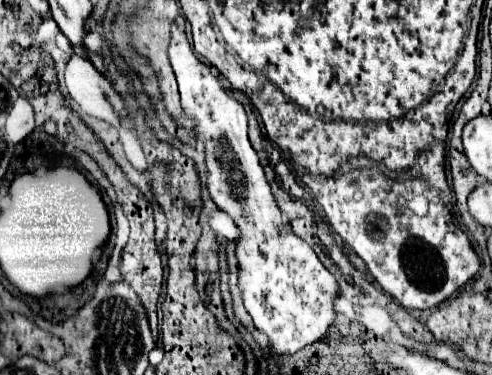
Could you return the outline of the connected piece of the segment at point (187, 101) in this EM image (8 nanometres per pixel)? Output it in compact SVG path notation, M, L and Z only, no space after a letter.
M176 24L172 28L172 42L170 42L168 50L170 50L168 52L170 64L174 68L174 74L176 74L176 80L180 86L182 106L184 106L188 118L196 120L194 132L206 140L210 196L218 204L220 210L224 210L226 214L230 214L236 220L236 224L242 232L242 238L236 242L236 256L240 262L240 288L244 294L244 306L250 312L250 316L254 318L256 328L270 338L276 354L280 354L280 356L294 354L294 352L302 350L304 346L314 344L328 332L328 328L332 326L332 322L336 318L334 300L340 296L340 286L338 286L336 278L318 260L312 246L308 242L300 240L298 236L294 236L290 228L282 228L280 210L278 210L274 196L270 192L270 186L264 178L258 156L248 140L248 120L246 120L244 108L240 102L236 102L232 96L228 96L224 92L224 88L220 86L218 78L210 72L210 68L196 58L180 24Z

